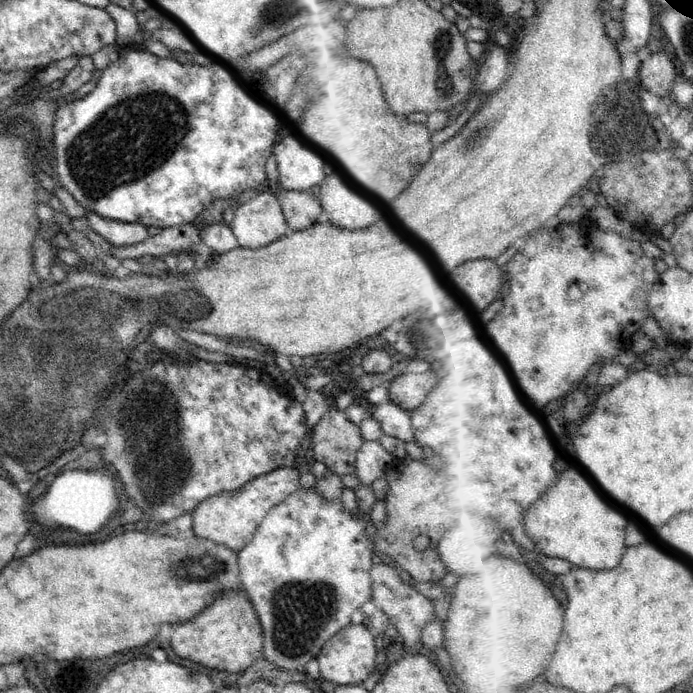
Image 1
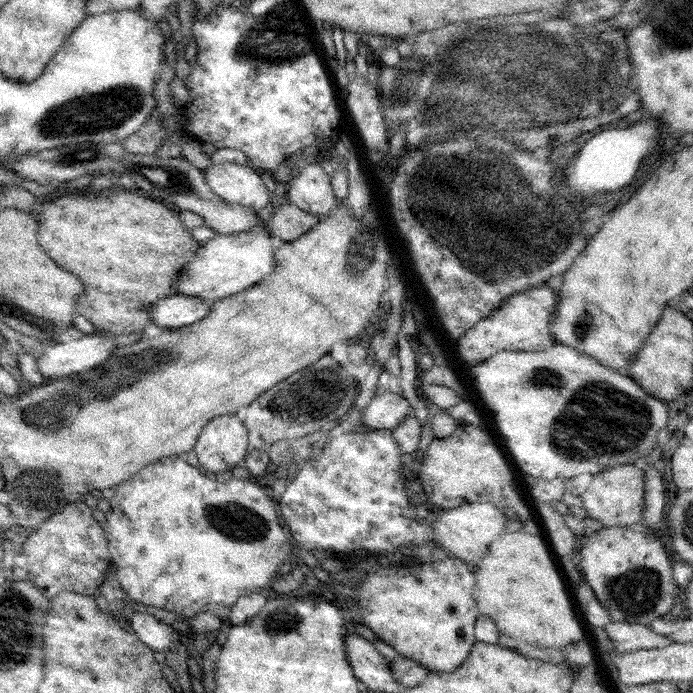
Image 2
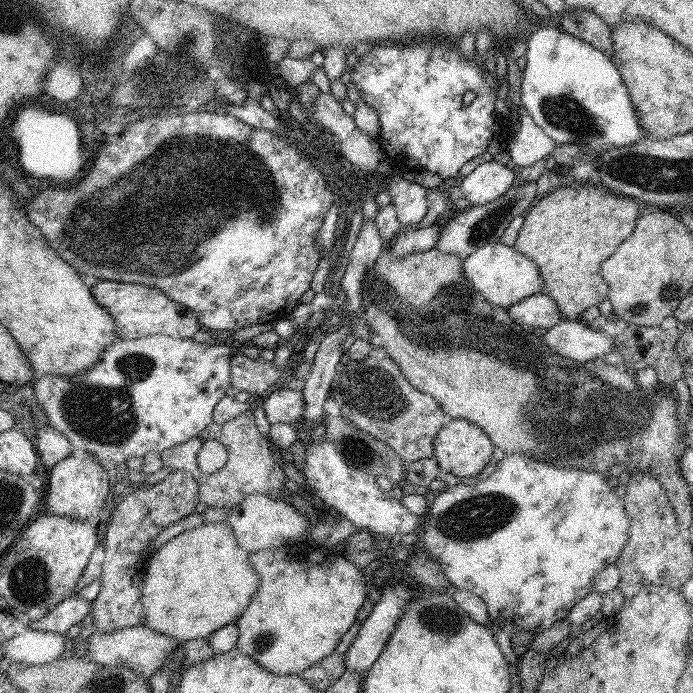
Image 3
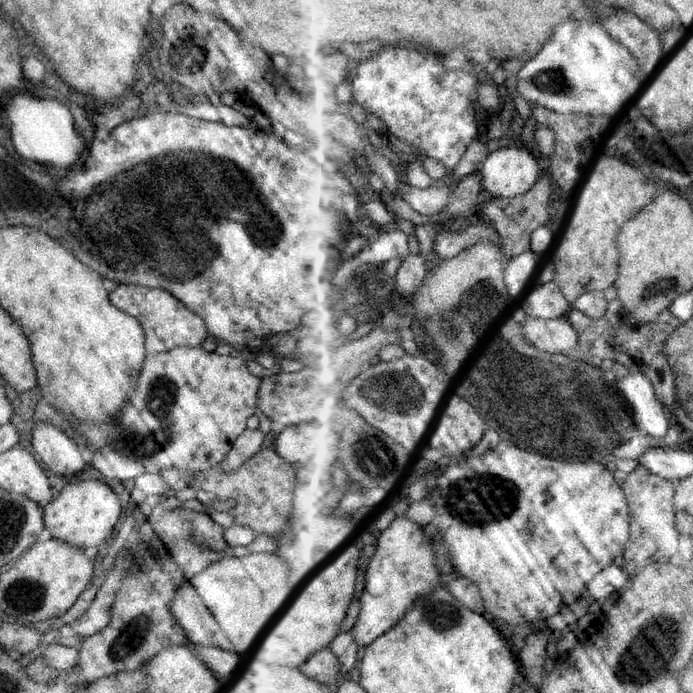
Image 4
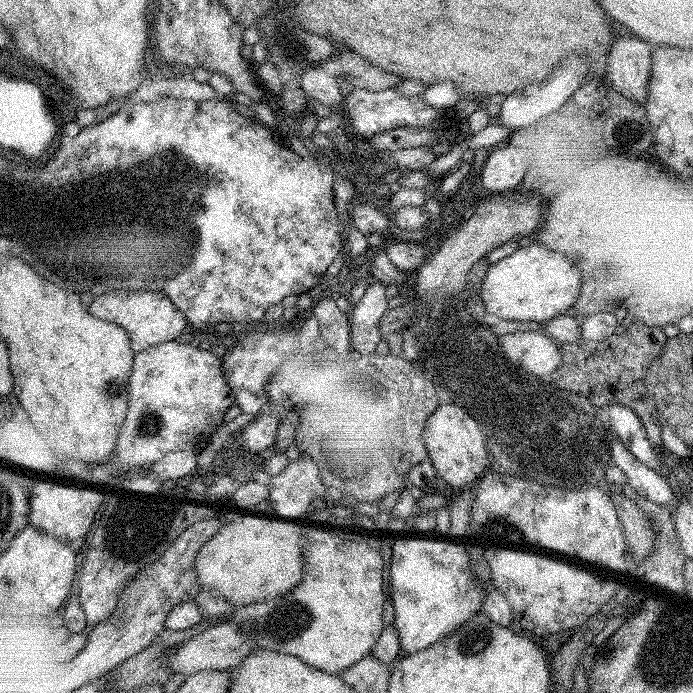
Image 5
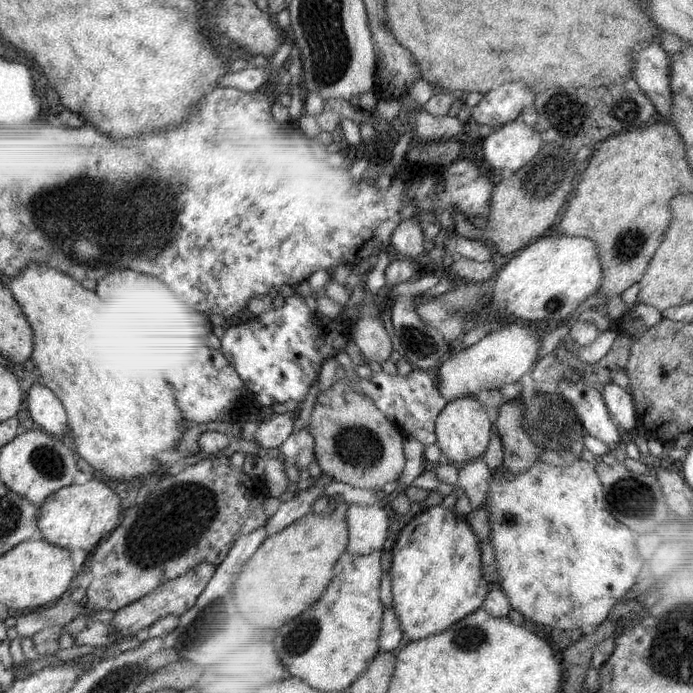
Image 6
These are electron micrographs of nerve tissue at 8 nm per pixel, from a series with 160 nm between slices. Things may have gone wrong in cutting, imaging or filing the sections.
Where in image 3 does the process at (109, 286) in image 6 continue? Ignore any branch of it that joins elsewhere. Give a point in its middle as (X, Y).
(142, 312)

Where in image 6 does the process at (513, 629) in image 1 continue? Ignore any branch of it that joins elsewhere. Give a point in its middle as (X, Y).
(285, 574)

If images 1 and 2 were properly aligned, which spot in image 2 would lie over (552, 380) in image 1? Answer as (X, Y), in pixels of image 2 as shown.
(281, 555)

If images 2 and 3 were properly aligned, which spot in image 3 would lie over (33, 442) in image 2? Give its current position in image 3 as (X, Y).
(670, 425)

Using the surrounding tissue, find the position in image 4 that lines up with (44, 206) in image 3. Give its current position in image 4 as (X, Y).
(64, 207)

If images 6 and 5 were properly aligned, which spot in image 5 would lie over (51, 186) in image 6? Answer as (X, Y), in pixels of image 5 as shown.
(45, 195)

